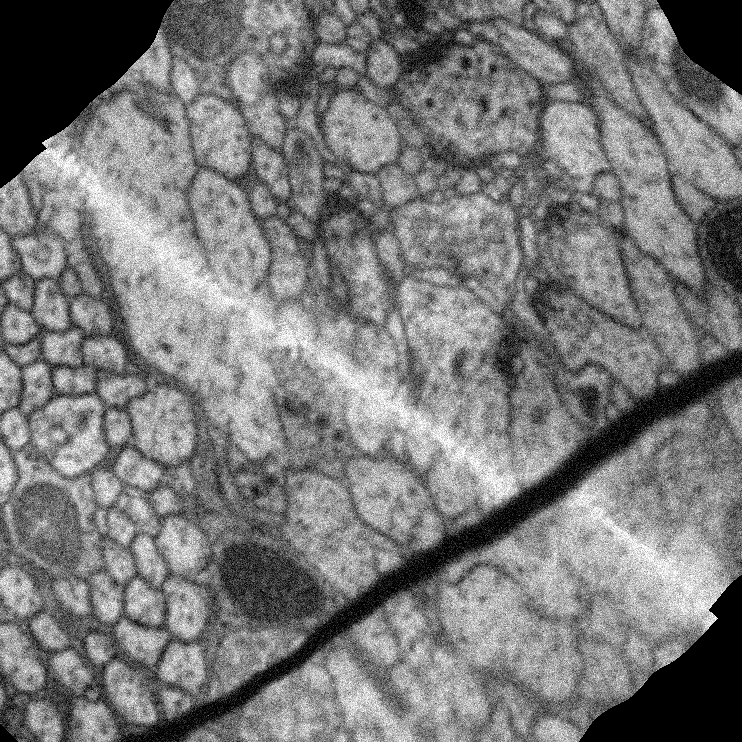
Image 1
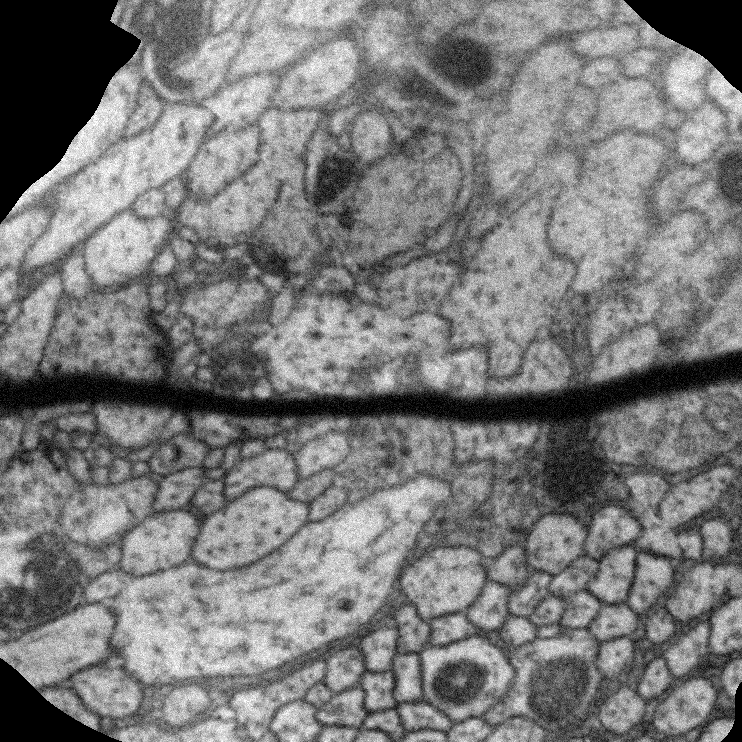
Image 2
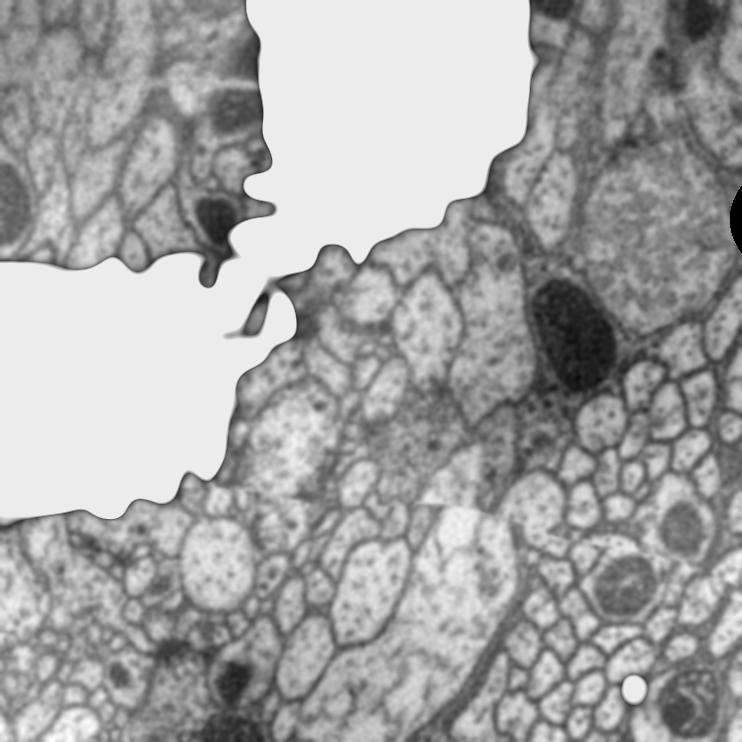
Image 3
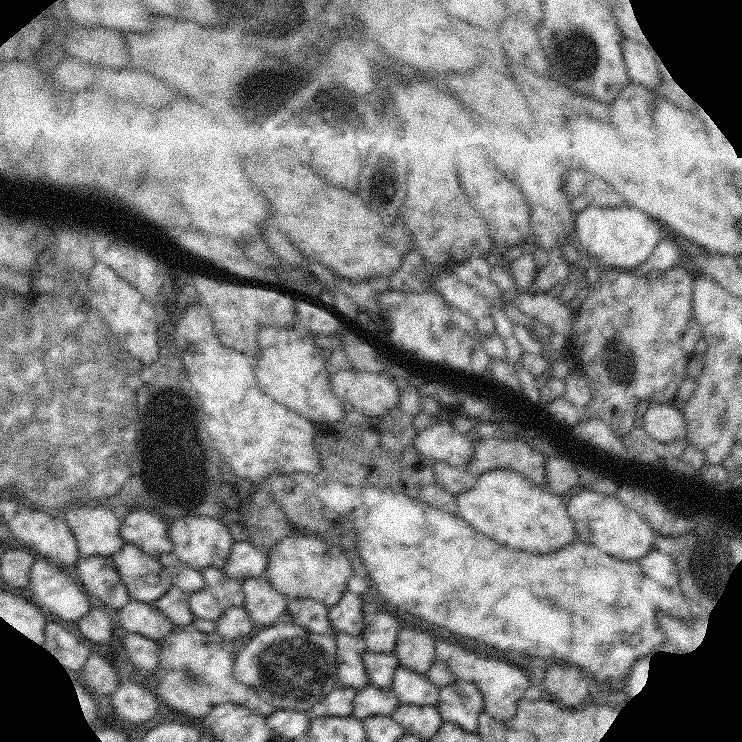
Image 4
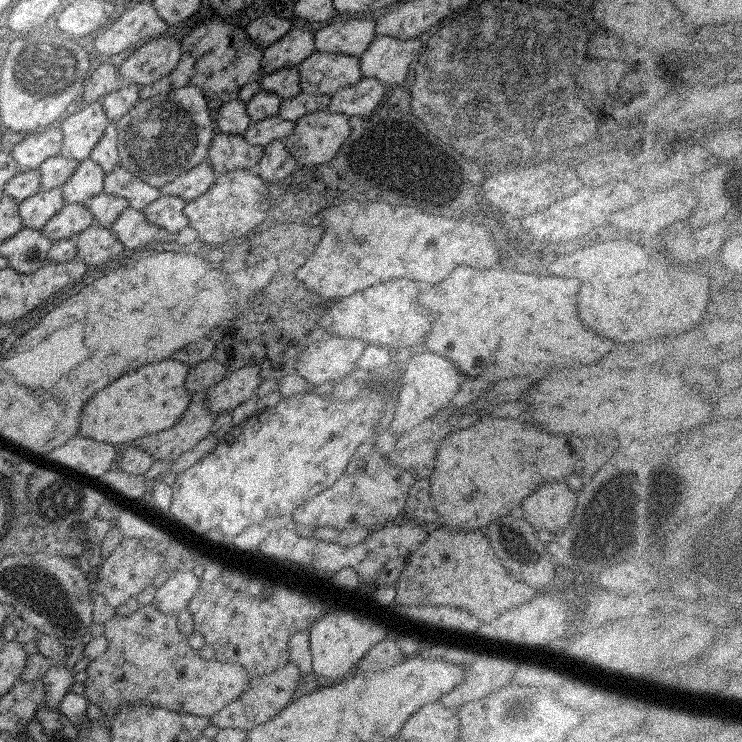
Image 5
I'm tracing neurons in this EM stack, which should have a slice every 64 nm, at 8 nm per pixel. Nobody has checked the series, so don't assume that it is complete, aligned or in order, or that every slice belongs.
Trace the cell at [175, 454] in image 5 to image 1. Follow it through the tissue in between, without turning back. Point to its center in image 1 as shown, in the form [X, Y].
[287, 275]

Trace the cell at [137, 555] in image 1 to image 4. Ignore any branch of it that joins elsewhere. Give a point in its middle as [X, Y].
[189, 580]

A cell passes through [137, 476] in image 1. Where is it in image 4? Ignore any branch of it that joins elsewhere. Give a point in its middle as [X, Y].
[265, 605]

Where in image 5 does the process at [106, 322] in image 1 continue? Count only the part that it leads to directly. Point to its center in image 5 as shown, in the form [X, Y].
[95, 246]

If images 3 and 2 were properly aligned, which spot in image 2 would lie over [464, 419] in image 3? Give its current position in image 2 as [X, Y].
[441, 459]

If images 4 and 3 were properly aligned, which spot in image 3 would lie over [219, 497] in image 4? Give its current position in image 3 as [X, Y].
[560, 399]

